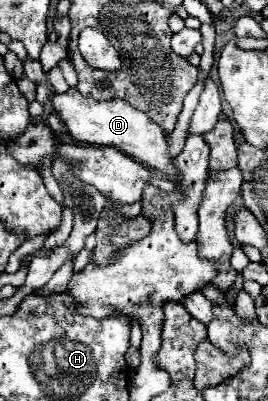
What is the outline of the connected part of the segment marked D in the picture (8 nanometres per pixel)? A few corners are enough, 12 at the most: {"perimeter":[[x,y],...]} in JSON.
{"perimeter":[[126,100],[50,102],[76,142],[178,176],[166,132]]}

